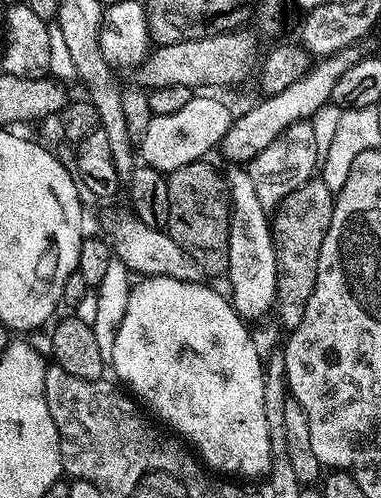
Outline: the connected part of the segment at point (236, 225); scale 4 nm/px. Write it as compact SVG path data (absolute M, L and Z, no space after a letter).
M232 165L227 168L226 182L228 185L228 202L232 204L232 216L230 217L230 225L228 226L228 269L226 272L226 280L232 286L232 295L230 294L230 302L234 310L240 314L241 319L251 321L251 319L258 319L260 321L264 318L263 315L273 310L276 306L276 250L274 249L274 241L272 240L272 224L270 222L269 212L265 211L262 201L258 201L258 193L254 189L254 181L250 181L250 173L240 165Z

